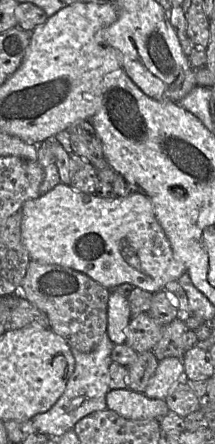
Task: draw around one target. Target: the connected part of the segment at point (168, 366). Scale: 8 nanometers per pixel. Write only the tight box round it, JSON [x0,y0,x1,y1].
[143,357,185,399]

